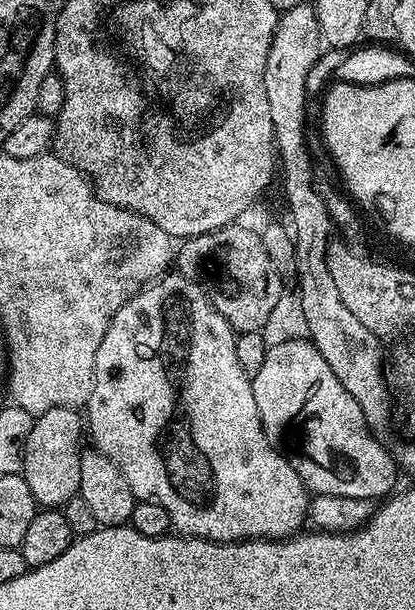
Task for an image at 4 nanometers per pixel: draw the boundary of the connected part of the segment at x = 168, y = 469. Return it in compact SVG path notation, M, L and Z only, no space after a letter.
M166 274L159 280L136 292L127 303L111 318L99 350L95 350L95 374L93 389L87 405L87 436L92 447L107 454L115 466L127 478L137 500L159 502L171 518L173 528L183 536L197 536L200 540L218 540L221 544L234 544L237 540L284 540L296 536L306 527L309 518L311 493L305 483L295 474L291 462L267 438L259 418L259 406L255 406L253 381L239 367L239 358L235 354L235 342L238 333L219 314L216 303L205 294L198 281L189 280L180 274Z

